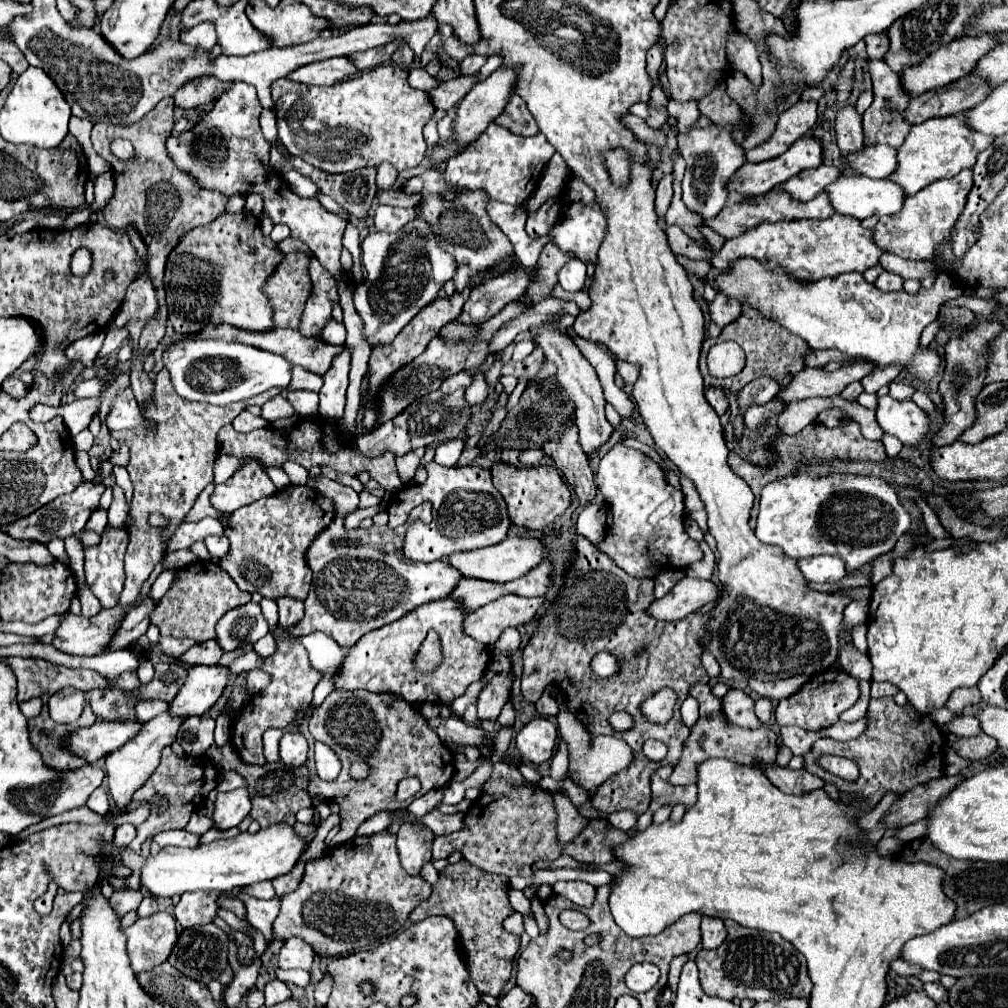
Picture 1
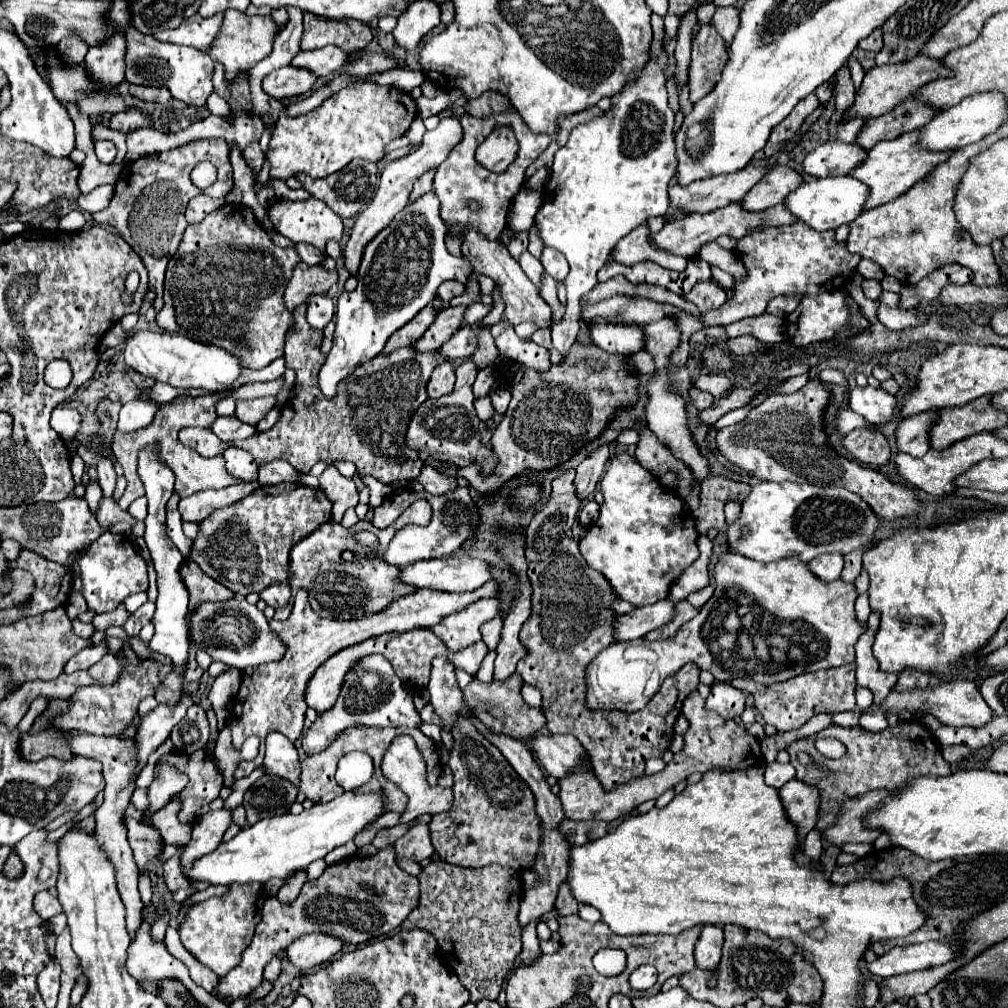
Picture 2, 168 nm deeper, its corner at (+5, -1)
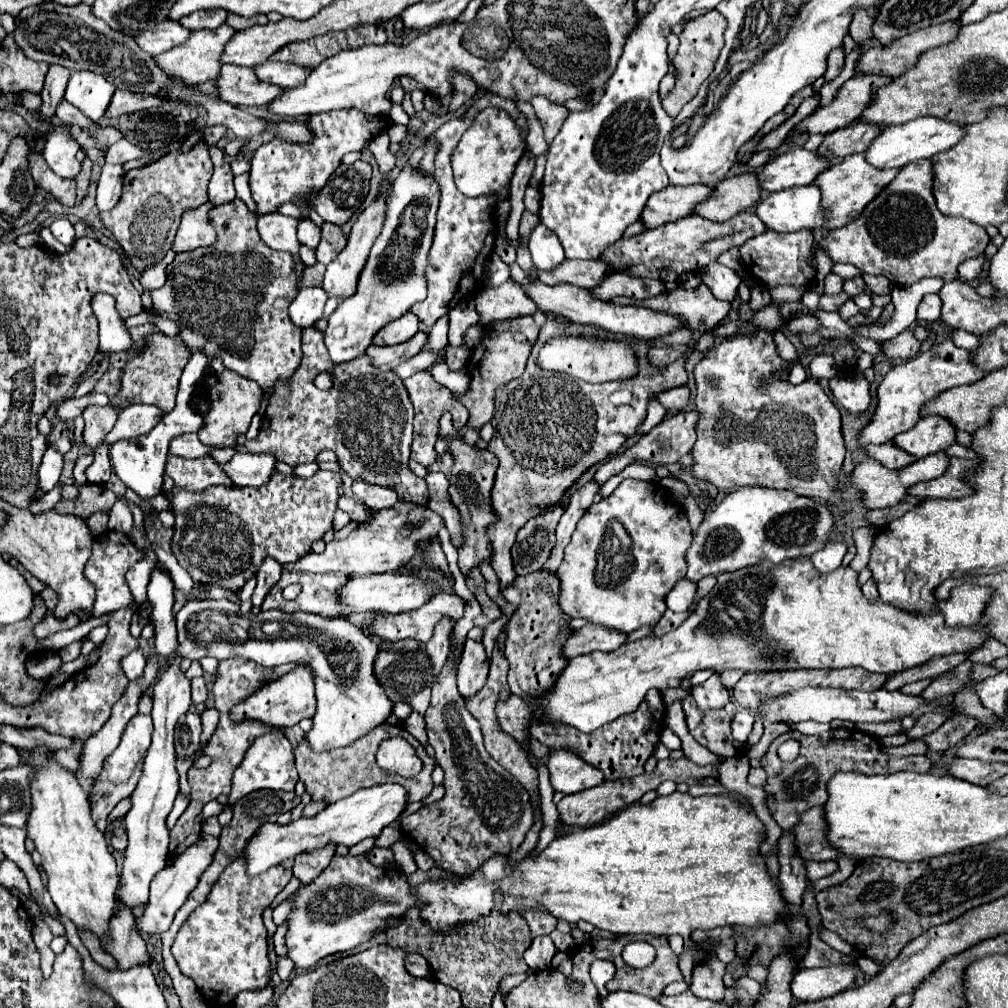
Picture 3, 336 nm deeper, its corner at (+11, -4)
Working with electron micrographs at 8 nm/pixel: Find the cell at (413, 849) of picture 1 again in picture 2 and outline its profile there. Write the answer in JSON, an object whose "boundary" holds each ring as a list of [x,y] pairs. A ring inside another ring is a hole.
{"boundary":[[[416,825],[412,827],[406,835],[402,835],[396,845],[396,855],[398,857],[408,857],[416,863],[420,863],[422,859],[428,859],[434,853],[434,847],[430,843],[430,833],[428,833],[428,825]]]}

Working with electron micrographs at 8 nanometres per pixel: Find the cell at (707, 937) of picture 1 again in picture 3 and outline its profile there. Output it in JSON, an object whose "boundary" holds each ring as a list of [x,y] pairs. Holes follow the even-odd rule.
{"boundary":[[[712,956],[712,960],[704,960],[704,964],[696,964],[692,970],[692,982],[690,990],[698,998],[708,998],[708,1000],[722,1000],[724,998],[724,964],[718,960],[718,956]]]}

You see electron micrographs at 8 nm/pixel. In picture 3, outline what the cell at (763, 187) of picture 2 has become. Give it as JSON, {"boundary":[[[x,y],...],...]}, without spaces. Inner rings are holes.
{"boundary":[[[744,172],[716,184],[714,194],[704,204],[698,206],[698,214],[708,220],[726,222],[728,218],[756,206],[760,198],[762,198],[762,188],[758,174]]]}

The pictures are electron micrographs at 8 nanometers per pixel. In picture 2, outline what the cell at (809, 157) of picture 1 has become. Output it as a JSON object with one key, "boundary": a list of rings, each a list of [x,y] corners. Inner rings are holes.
{"boundary":[[[750,165],[738,173],[692,181],[686,187],[676,183],[668,187],[670,207],[686,213],[710,213],[730,203],[738,203],[750,191],[750,187],[758,183],[762,173],[766,173],[766,167]]]}

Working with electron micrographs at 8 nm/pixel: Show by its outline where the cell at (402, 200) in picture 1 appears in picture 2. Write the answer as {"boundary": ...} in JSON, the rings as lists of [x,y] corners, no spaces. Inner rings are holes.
{"boundary":[[[426,171],[426,175],[424,175],[424,177],[420,177],[420,179],[414,183],[414,191],[412,191],[412,195],[410,195],[410,201],[418,199],[420,195],[424,195],[424,193],[428,193],[428,191],[432,189],[434,173],[436,173],[436,171]]]}

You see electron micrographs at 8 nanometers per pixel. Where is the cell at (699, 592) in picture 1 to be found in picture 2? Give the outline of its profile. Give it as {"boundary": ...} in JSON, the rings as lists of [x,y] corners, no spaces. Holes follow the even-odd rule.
{"boundary":[[[664,599],[658,605],[646,605],[642,609],[632,609],[630,613],[620,615],[612,621],[614,643],[640,639],[648,631],[666,625],[670,617],[674,617],[674,603],[670,599]]]}

